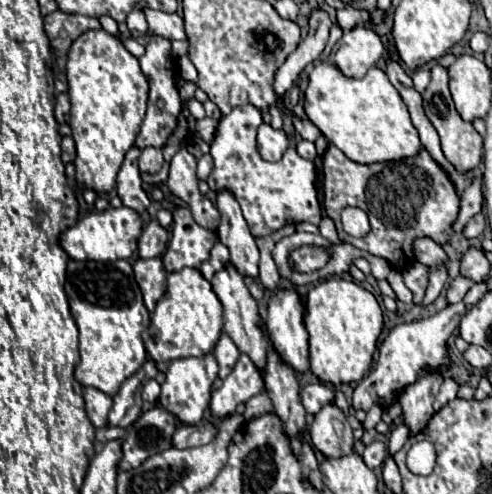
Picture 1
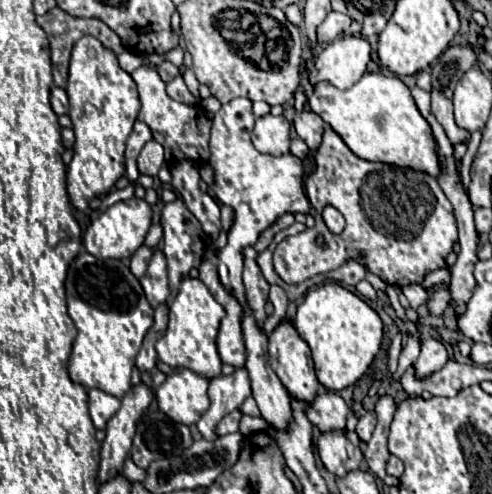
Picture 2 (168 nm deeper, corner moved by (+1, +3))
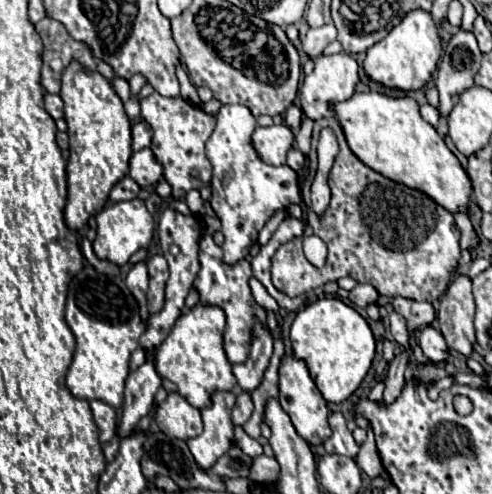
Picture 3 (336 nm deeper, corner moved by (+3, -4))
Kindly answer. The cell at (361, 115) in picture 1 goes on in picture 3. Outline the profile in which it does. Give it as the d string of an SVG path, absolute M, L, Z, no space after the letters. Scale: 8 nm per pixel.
M354 93L348 101L336 105L336 117L346 133L352 153L370 169L402 183L410 189L430 195L450 213L470 213L472 183L458 161L446 147L438 131L426 123L418 111L418 103L410 97L386 97L382 93Z

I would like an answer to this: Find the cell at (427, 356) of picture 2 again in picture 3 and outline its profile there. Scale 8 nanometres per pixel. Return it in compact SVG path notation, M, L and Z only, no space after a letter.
M426 325L422 331L420 331L420 347L424 351L424 355L432 361L442 361L442 359L448 359L448 347L446 347L446 341L442 337L442 333L432 327L432 325Z

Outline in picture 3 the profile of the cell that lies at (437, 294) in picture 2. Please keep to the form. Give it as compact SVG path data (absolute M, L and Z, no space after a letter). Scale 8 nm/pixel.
M394 297L392 299L392 307L396 313L400 313L406 319L408 331L412 333L414 329L426 327L434 321L436 311L432 307L432 303L420 303L420 301L412 301L412 299L404 299L404 297Z

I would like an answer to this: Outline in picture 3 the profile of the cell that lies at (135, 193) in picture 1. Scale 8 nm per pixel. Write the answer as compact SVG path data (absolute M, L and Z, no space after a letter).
M136 121L132 125L132 149L140 151L144 147L150 147L152 141L152 127L146 121Z

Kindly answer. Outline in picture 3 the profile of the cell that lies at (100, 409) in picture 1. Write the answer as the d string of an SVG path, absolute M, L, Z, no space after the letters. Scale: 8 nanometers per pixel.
M90 401L92 413L94 413L94 421L100 429L100 441L108 443L114 435L116 435L116 411L114 407L110 407L104 401Z

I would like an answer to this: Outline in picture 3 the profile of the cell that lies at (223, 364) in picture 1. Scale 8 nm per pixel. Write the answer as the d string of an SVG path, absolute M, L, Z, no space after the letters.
M204 235L200 241L200 273L194 279L194 289L200 295L200 303L216 305L226 313L226 331L224 331L224 351L230 363L242 363L250 353L252 325L262 323L266 327L266 309L260 307L250 293L250 263L244 259L236 265L228 265L222 259L222 249L214 243L210 235Z

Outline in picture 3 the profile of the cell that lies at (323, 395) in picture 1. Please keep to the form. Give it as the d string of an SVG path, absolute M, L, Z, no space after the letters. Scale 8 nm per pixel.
M332 413L330 415L330 427L332 427L332 437L324 443L324 449L328 455L346 455L350 459L356 459L358 455L358 445L352 437L352 433L346 429L346 419L342 413Z

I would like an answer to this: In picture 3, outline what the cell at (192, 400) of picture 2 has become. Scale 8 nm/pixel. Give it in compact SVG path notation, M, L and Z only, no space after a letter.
M168 393L166 401L156 411L156 423L162 433L182 441L202 433L200 411L192 407L180 393Z

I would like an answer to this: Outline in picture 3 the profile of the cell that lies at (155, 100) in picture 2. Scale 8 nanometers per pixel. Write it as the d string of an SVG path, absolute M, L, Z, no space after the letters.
M156 91L146 99L142 99L140 107L142 107L140 119L148 121L154 129L150 149L164 167L164 179L172 187L172 197L184 199L190 189L202 189L204 185L208 185L212 177L212 165L204 153L204 143L214 131L216 117L200 107L192 107L190 103L176 103L174 97L164 97L158 95Z

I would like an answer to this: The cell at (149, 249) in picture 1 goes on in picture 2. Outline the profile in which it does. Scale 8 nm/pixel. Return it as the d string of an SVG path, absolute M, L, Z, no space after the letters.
M142 244L136 252L134 252L134 256L132 256L132 264L130 264L130 270L132 270L132 274L134 276L142 276L144 272L146 272L146 268L148 268L148 260L152 258L152 248L148 248L146 244Z

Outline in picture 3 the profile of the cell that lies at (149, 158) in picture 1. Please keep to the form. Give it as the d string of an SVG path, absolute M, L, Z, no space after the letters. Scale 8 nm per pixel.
M142 149L132 153L130 157L130 177L140 187L152 187L162 179L162 165L154 157L150 149Z

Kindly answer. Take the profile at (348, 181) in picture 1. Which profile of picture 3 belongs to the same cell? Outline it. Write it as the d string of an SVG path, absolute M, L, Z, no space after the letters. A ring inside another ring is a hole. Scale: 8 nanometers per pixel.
M336 119L314 121L312 151L310 151L308 161L310 161L310 175L308 175L306 183L302 185L302 199L308 207L308 223L304 229L304 237L310 235L310 231L314 235L318 235L328 247L328 257L326 257L326 265L322 269L310 269L310 263L302 253L302 239L304 237L284 243L272 259L272 283L276 285L276 289L280 289L282 293L286 293L290 297L296 297L296 295L308 293L310 289L316 289L328 281L338 281L340 277L352 277L358 283L370 283L372 287L376 287L376 291L380 295L386 295L386 297L406 297L406 299L430 301L430 303L438 301L440 295L446 291L448 283L452 281L454 273L458 271L458 261L460 261L460 245L458 245L460 231L456 227L452 213L446 211L444 207L440 207L438 203L434 203L428 195L424 195L416 189L410 189L406 185L394 183L388 177L366 167L350 151L346 137L342 135L342 127L338 127ZM322 127L334 129L334 133L338 135L340 153L336 155L336 161L328 173L328 185L332 191L330 205L328 205L324 217L318 217L310 207L310 185L316 175L316 143L318 143L318 133Z

